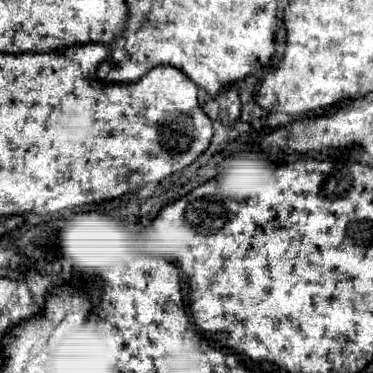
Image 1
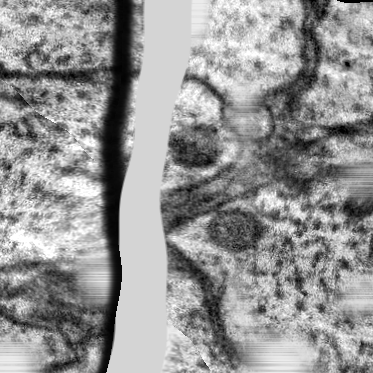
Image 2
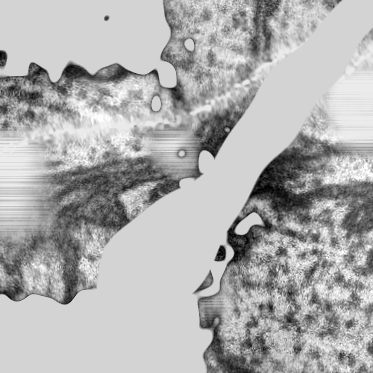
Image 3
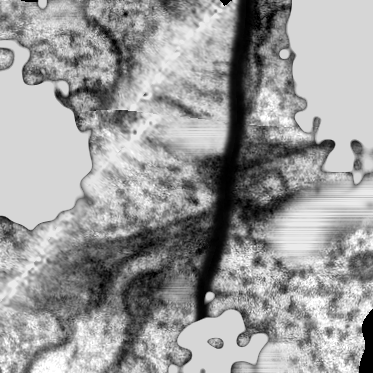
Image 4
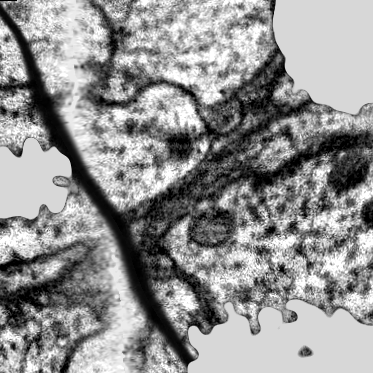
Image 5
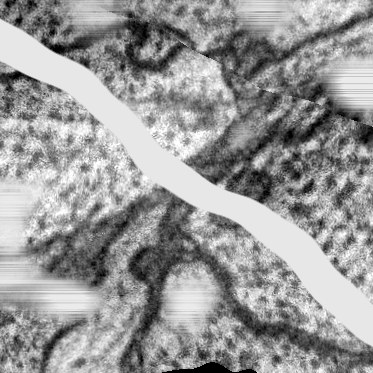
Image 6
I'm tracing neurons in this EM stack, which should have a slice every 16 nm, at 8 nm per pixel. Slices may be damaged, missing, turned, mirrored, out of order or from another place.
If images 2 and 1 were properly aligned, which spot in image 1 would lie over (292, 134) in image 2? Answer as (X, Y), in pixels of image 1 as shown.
(258, 120)

